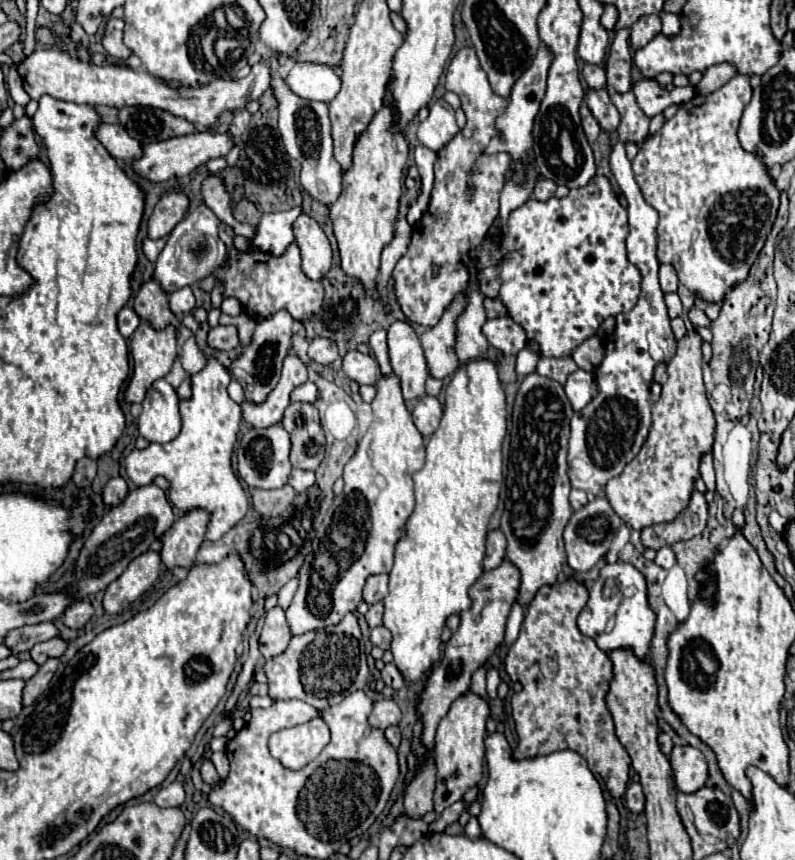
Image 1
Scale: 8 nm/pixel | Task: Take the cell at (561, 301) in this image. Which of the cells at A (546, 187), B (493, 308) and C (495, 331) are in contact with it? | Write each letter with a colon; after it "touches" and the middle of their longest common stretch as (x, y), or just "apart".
A: touches (541, 200)
B: touches (504, 305)
C: touches (519, 325)

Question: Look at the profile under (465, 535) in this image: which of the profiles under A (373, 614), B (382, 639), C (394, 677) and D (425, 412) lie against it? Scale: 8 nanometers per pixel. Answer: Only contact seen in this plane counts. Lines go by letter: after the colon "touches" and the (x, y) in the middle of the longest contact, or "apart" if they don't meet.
A: touches (383, 612)
B: touches (391, 634)
C: touches (399, 672)
D: touches (439, 422)

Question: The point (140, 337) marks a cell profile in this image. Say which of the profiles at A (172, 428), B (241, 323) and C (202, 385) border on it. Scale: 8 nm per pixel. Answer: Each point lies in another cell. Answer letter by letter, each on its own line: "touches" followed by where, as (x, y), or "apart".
A: touches (149, 388)
B: apart
C: apart

